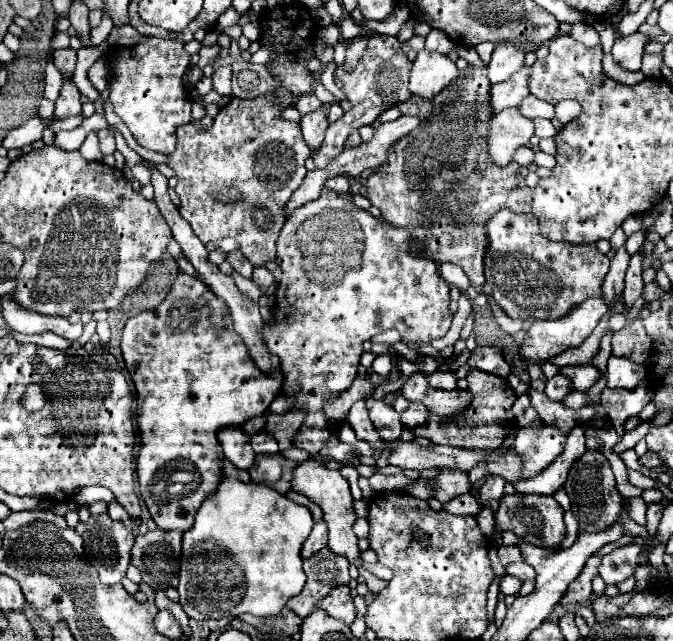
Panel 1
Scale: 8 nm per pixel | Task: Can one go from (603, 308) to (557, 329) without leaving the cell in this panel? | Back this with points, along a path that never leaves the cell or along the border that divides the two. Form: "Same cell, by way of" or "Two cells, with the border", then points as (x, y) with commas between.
Same cell, by way of (580, 321)

